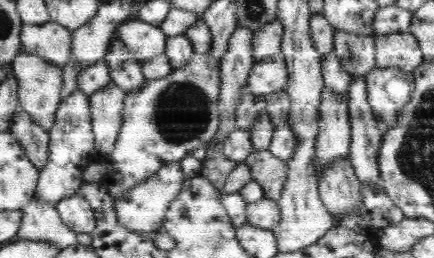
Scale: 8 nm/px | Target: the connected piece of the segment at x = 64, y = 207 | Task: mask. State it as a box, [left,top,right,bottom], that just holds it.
[57,193,96,234]

